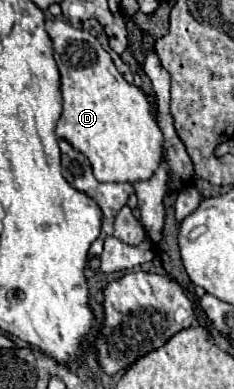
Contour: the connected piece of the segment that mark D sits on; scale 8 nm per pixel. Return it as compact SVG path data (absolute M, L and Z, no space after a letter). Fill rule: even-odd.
M61 18L45 20L47 34L55 46L55 62L61 72L63 114L57 122L57 136L69 140L83 152L99 182L129 182L149 180L163 156L163 132L151 114L151 104L145 92L119 74L109 52L87 32L87 52L67 52L81 34ZM99 44L99 50L97 50Z

